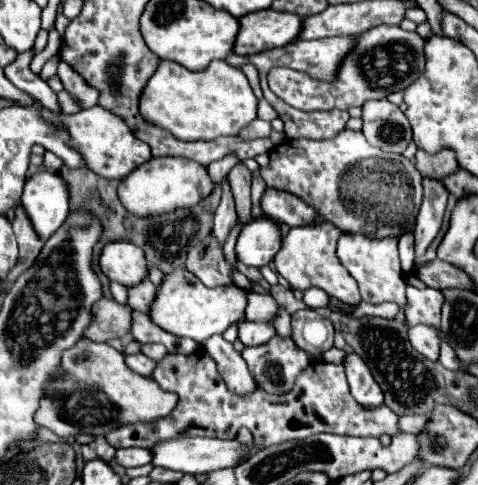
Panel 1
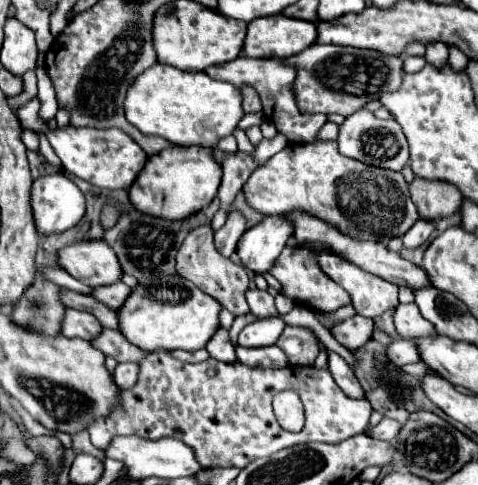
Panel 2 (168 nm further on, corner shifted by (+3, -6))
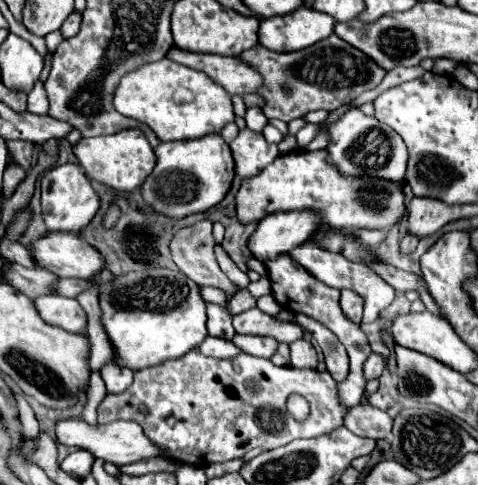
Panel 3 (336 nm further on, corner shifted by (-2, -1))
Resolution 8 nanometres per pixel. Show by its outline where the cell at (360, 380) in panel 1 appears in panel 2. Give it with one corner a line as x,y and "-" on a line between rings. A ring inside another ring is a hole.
327,352
329,354
329,372
333,374
337,386
349,396
349,398
365,398
363,394
363,386
359,386
357,376
353,374
353,370
349,368
349,364
335,352

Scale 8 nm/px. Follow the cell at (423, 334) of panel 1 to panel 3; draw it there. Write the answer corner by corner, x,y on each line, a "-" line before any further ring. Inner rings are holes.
372,353
372,355
368,357
368,361
364,363
364,379
366,379
366,381
378,379
378,377
382,375
384,367
386,367
386,359
380,357
380,355
376,355
376,353

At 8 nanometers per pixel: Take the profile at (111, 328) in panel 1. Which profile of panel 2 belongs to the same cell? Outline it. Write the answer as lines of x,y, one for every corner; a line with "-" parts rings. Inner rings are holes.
69,308
65,314
65,320
63,320
61,334
67,338
83,338
83,340
91,342
101,334
101,330
103,330
101,322
91,312

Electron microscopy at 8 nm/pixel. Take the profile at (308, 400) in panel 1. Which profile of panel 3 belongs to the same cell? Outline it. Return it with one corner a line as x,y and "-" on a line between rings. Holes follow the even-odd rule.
190,351
178,359
168,359
162,365
142,369
134,373
134,383
122,391
122,393
108,393
104,401
98,407
98,423
110,423
110,421
136,421
142,425
144,435
154,441
154,445
160,445
170,457
178,463
186,465
200,465
210,461
230,461
244,457
250,449
262,447
262,449
276,449
280,445
286,445
300,437
318,437
326,435
332,429
340,427
346,415
346,409
338,403
336,393
336,381
328,371
316,371
316,369
294,369
294,367
276,367
270,359
264,357
252,357
246,353
240,353
234,359
212,359
202,355
200,351
-
292,393
302,395
310,403
310,415
304,421
296,421
288,409
286,401
-
144,403
148,407
148,415
142,415
138,411
138,405

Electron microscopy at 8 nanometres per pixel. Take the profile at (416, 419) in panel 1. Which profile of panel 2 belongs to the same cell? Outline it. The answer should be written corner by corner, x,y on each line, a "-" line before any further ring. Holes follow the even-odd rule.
383,418
383,420
379,422
379,426
377,426
377,428
373,428
373,430
369,432
369,436
377,438
377,440
393,440
393,438
395,438
395,434
399,434
401,426
403,426
403,424
401,424
401,422
397,422
397,420

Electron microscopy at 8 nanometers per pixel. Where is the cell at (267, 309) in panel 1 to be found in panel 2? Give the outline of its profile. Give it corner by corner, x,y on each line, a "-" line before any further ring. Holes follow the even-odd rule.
203,224
203,226
191,230
191,234
185,238
185,242
183,242
183,246
179,248
179,254
177,254
177,274
191,280
205,294
217,298
233,316
249,314
249,304
245,300
245,292
247,292
247,286
249,286
247,272
241,264
233,264
229,258
221,256
215,250
213,230
211,230
209,224

